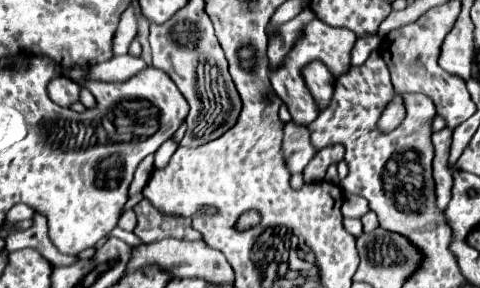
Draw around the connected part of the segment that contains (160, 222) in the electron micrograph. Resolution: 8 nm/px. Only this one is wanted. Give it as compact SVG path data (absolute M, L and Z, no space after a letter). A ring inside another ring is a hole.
M142 199L134 213L138 215L138 225L134 229L134 235L142 243L154 243L160 239L182 239L182 241L200 241L202 235L190 227L190 219L180 217L168 217L156 211L148 199Z

